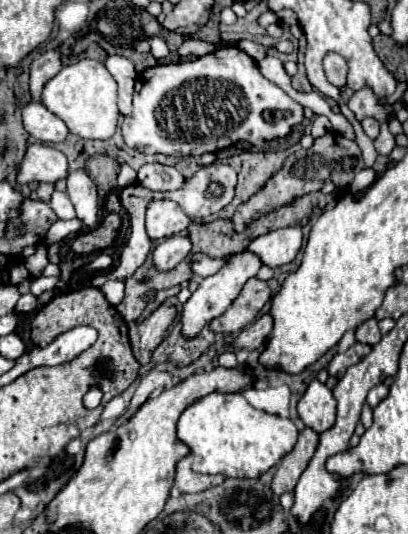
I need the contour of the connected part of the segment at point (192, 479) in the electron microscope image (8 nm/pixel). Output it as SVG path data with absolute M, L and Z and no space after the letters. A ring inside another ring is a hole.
M186 456L176 466L176 480L174 484L180 488L180 492L202 492L212 486L218 486L224 482L224 476L210 476L210 474L198 474L192 468L192 458Z

